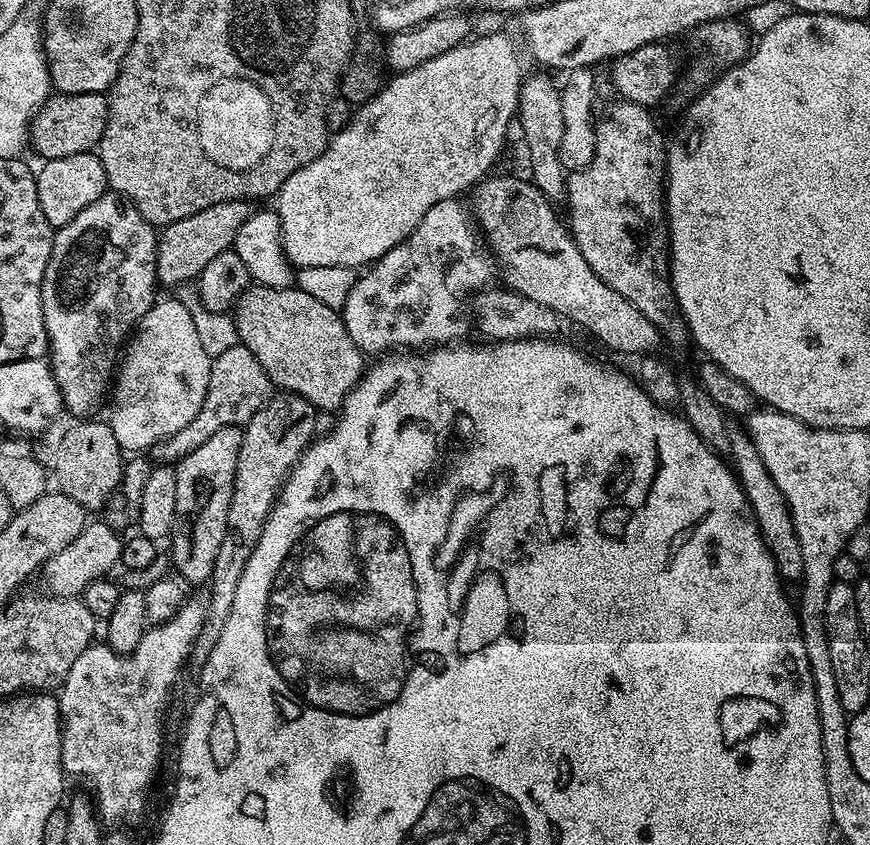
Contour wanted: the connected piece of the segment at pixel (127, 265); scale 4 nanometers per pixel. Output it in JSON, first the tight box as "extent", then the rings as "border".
{"extent":[42,194,157,418],"border":[[[106,194],[102,198],[98,198],[98,202],[90,202],[90,206],[86,206],[86,210],[82,210],[82,214],[78,214],[78,218],[66,222],[66,226],[55,229],[52,238],[50,262],[46,266],[46,278],[42,282],[42,314],[46,322],[52,373],[56,379],[56,385],[60,390],[60,396],[64,399],[64,408],[67,411],[72,411],[76,415],[76,418],[91,417],[95,413],[92,411],[103,400],[105,403],[106,397],[110,392],[110,385],[114,380],[114,369],[117,367],[118,357],[122,352],[122,345],[129,339],[130,333],[135,329],[136,323],[151,310],[154,301],[157,299],[156,258],[155,255],[150,254],[148,232],[150,232],[150,226],[146,222],[146,218],[142,218],[142,214],[136,212],[136,207],[131,202],[124,199],[123,196],[115,194]]]}

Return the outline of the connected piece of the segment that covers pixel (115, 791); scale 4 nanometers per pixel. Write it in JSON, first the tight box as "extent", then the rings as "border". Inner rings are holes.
{"extent":[58,599,208,826],"border":[[[189,599],[180,605],[174,618],[152,624],[142,634],[142,642],[127,654],[115,652],[104,642],[89,644],[70,666],[64,683],[58,689],[60,701],[60,749],[62,766],[69,777],[81,776],[88,783],[87,791],[105,825],[120,826],[139,818],[148,804],[148,791],[156,780],[160,759],[164,756],[164,711],[172,696],[172,687],[180,680],[184,663],[189,663],[192,647],[208,616],[203,603]]]}

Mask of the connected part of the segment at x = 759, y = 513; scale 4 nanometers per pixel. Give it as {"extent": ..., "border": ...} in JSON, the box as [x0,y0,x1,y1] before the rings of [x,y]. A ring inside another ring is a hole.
{"extent":[730,435,804,581],"border":[[[747,435],[732,436],[730,460],[734,465],[740,486],[748,499],[748,505],[752,507],[752,512],[756,516],[758,530],[774,558],[781,581],[799,581],[804,575],[804,555],[802,546],[798,546],[798,534],[794,530],[794,522],[786,498],[782,498],[782,490],[778,490],[778,486],[774,486],[774,478],[770,478],[758,450],[752,445]]]}

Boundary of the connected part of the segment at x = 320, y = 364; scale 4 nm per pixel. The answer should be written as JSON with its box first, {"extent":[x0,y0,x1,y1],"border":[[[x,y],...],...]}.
{"extent":[232,285,366,411],"border":[[[251,285],[237,300],[232,317],[239,343],[258,359],[273,387],[303,397],[319,411],[337,411],[366,371],[365,355],[350,338],[341,313],[322,304],[300,287],[272,288]]]}

